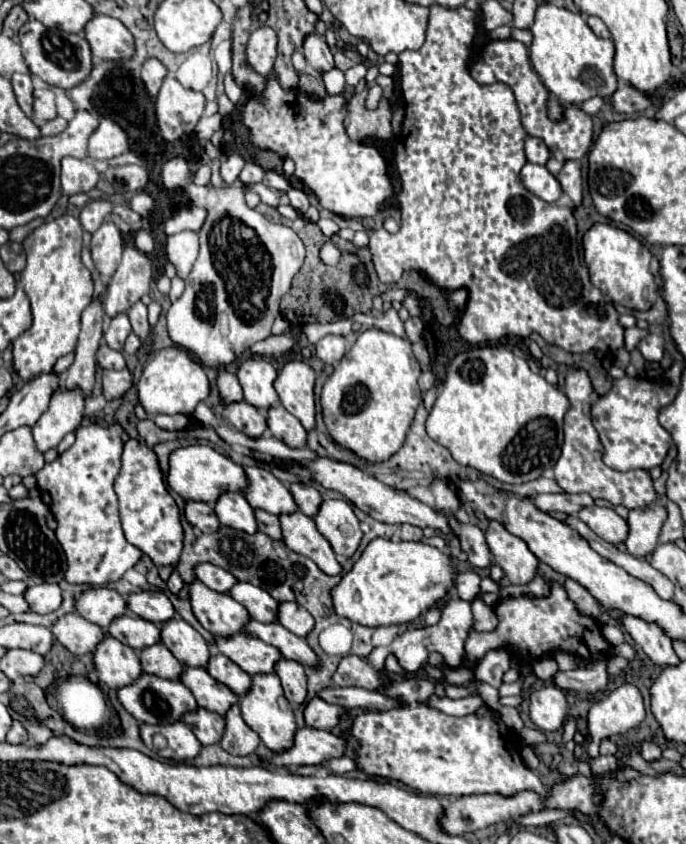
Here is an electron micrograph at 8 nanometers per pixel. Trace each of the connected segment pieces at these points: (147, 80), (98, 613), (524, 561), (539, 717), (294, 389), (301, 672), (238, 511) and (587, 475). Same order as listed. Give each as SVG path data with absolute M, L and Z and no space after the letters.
M149 57L149 59L143 63L141 79L143 79L143 83L145 83L145 87L147 87L147 91L149 91L151 95L157 95L157 91L159 91L161 81L163 81L165 75L167 75L167 67L165 67L159 59Z
M89 587L75 599L75 609L83 619L87 619L87 621L99 625L103 631L107 631L111 619L125 613L127 601L123 595L119 595L113 589Z
M491 521L485 531L493 561L505 571L513 585L527 585L535 577L537 557L529 551L523 539L511 535L501 523Z
M547 685L533 691L529 717L541 731L547 733L561 729L567 715L569 715L567 699L561 689L557 689L555 685Z
M291 359L283 365L275 379L275 391L281 405L295 415L309 431L315 427L315 371L305 359Z
M281 657L275 663L275 673L281 679L285 697L291 705L301 705L307 695L307 677L305 677L305 667L299 661L285 659Z
M233 491L221 493L219 499L215 501L213 509L223 525L235 527L235 529L247 531L247 533L257 531L253 507L247 503L247 499L241 493L233 493Z
M571 367L567 377L565 377L565 387L563 387L571 407L565 413L565 443L559 461L555 463L555 479L567 493L589 493L593 499L607 499L613 505L625 505L627 509L637 509L645 507L647 503L655 501L657 493L653 489L653 479L645 469L635 469L635 471L615 471L607 467L601 459L603 447L599 443L599 435L595 427L591 425L591 403L595 399L595 391L591 387L591 379L585 369L581 367Z

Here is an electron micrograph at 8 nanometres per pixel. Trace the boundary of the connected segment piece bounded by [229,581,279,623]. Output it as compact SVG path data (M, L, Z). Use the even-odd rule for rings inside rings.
M237 581L229 595L243 603L243 607L249 611L249 615L257 621L263 621L263 623L271 623L275 621L275 607L279 605L265 589L257 587L257 585L251 585L251 583L243 583L243 581Z

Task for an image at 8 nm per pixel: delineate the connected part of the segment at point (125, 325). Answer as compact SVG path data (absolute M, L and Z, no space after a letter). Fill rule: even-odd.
M119 313L119 315L115 315L115 317L109 319L103 337L105 337L105 343L111 349L121 351L123 349L123 343L125 343L125 339L127 339L129 333L131 333L131 325L129 325L127 315L125 313Z

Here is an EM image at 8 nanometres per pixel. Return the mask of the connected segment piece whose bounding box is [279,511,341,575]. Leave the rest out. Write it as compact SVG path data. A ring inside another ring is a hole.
M293 511L287 515L279 515L279 521L283 533L281 539L291 551L313 559L327 575L341 573L341 565L337 563L329 541L317 531L311 517L301 511Z

